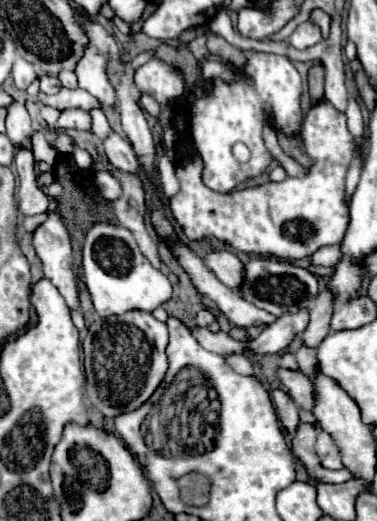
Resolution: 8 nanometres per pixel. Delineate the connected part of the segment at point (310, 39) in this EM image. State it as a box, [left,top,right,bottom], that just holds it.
[291,21,321,49]

